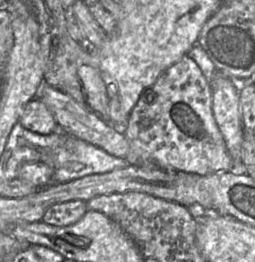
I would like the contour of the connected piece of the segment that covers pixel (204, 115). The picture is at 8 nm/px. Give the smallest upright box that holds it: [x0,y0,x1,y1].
[124,54,232,175]

